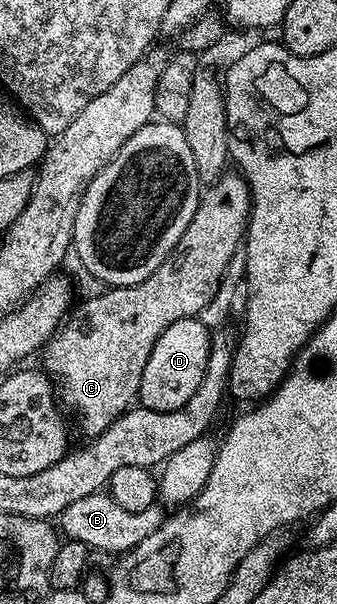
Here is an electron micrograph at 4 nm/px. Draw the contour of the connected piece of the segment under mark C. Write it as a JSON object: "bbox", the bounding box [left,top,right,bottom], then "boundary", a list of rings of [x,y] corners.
{"bbox":[42,174,251,438],"boundary":[[[224,174],[217,182],[206,185],[189,226],[185,226],[185,234],[181,234],[177,246],[165,258],[165,262],[161,262],[161,266],[157,266],[157,270],[153,270],[145,282],[128,288],[108,287],[101,298],[76,303],[42,349],[42,367],[57,385],[57,396],[62,407],[76,412],[75,420],[87,438],[101,435],[121,413],[136,403],[141,374],[149,362],[149,354],[153,354],[157,338],[161,338],[161,334],[165,334],[173,322],[181,322],[190,316],[198,317],[199,312],[217,294],[219,281],[226,274],[230,260],[244,243],[247,221],[251,218],[251,187],[242,175],[231,175]]]}

